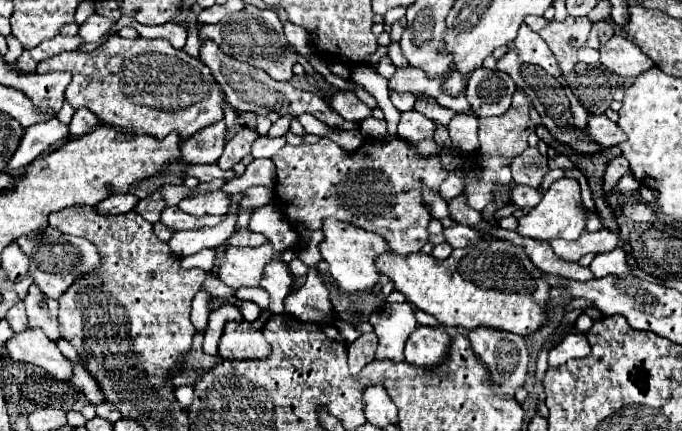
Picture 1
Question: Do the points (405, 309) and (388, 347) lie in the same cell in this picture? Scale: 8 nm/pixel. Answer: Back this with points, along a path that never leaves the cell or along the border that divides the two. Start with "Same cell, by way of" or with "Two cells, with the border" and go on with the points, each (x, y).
Same cell, by way of (390, 350)

